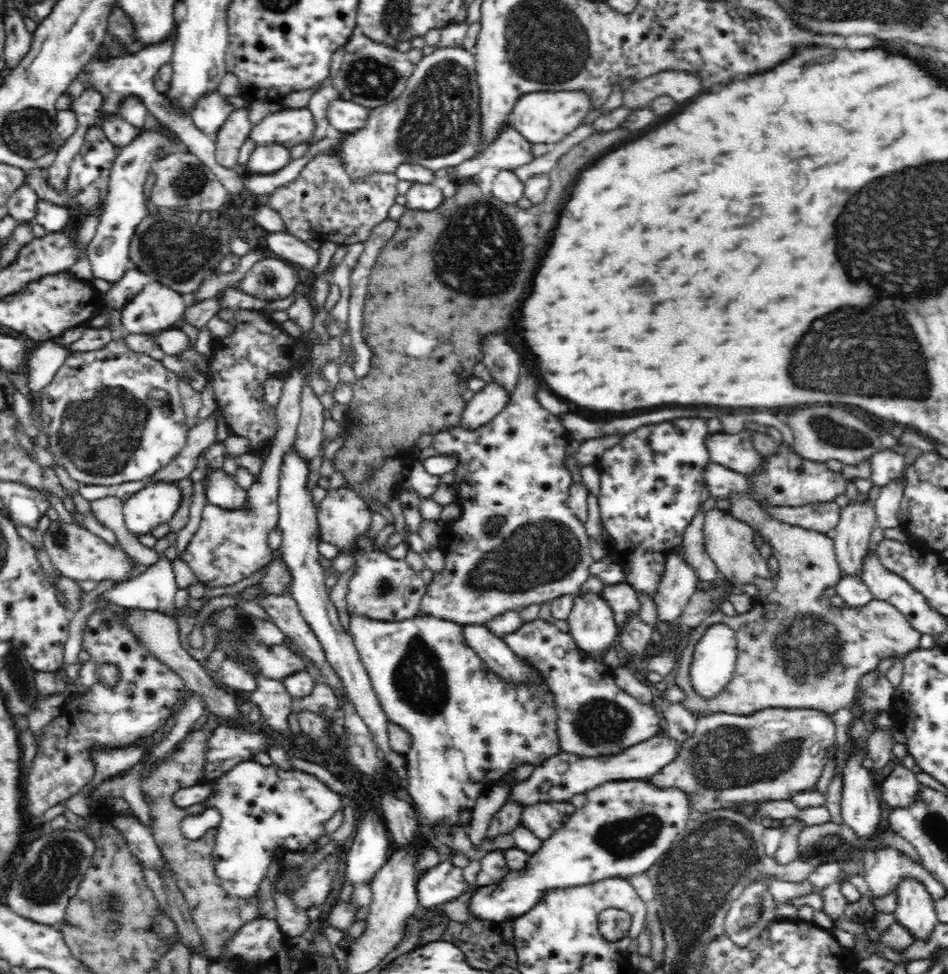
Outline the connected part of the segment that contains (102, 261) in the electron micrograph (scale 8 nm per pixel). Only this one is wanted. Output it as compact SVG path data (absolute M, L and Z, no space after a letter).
M142 132L134 138L132 144L121 148L118 156L111 164L110 192L107 192L106 201L102 205L102 215L99 216L100 225L95 236L88 246L88 259L95 278L102 278L108 282L116 282L131 268L130 244L135 228L148 216L144 206L144 184L152 164L156 162L156 154L170 146L168 138L160 132Z

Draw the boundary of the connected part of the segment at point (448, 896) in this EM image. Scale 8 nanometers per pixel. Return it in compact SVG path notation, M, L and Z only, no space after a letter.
M442 861L421 876L416 882L421 906L431 907L452 902L462 894L473 891L464 880L462 869L450 861Z

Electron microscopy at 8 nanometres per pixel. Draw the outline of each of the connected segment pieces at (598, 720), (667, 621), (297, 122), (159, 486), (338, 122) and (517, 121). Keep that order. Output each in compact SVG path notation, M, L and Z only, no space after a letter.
M543 619L523 623L503 641L538 668L556 699L561 752L582 759L609 757L661 734L660 718L650 705L630 697L615 684L614 668L582 652L573 636Z
M676 552L667 556L666 570L653 597L660 626L667 627L683 613L690 597L697 591L698 580L696 571L686 565Z
M308 107L300 109L283 108L280 112L264 116L258 124L254 124L246 136L246 140L252 139L256 147L280 145L289 150L293 146L306 143L306 140L312 136L312 132L314 132L314 117Z
M147 482L146 486L123 502L123 518L127 530L148 534L169 521L181 505L183 492L177 482Z
M342 98L328 104L326 118L330 126L341 133L350 133L362 128L368 119L369 108Z
M584 91L531 92L517 100L509 122L528 142L552 144L560 142L564 136L578 128L587 115L594 114L590 108L590 98Z

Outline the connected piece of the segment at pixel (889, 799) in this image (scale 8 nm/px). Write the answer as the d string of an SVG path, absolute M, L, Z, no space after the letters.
M896 765L894 771L885 779L880 788L880 799L890 807L910 808L918 794L921 785L916 781L916 774L905 766Z

